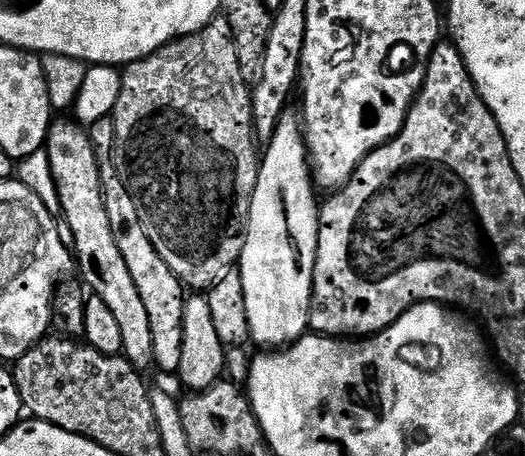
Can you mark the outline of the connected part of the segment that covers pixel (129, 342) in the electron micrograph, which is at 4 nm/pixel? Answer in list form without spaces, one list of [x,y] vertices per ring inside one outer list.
[[[60,118],[50,125],[43,153],[49,157],[51,176],[59,192],[60,217],[71,228],[71,248],[75,253],[76,269],[81,269],[80,281],[88,287],[92,297],[103,300],[103,304],[107,304],[108,310],[115,316],[119,332],[123,335],[124,357],[137,370],[152,371],[151,323],[147,317],[147,307],[135,289],[135,280],[131,280],[131,271],[119,253],[119,244],[115,244],[115,232],[111,232],[111,220],[107,216],[101,183],[101,165],[93,141],[89,139],[89,130],[81,122],[68,122]]]

